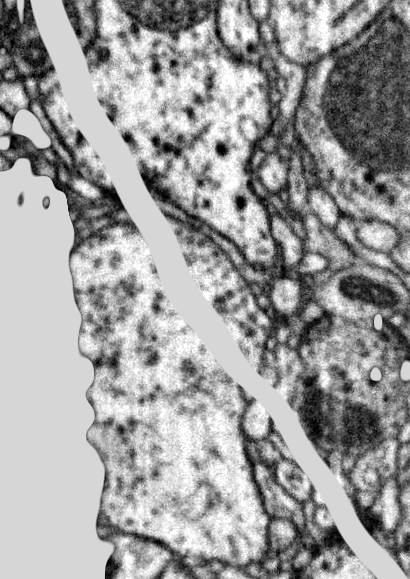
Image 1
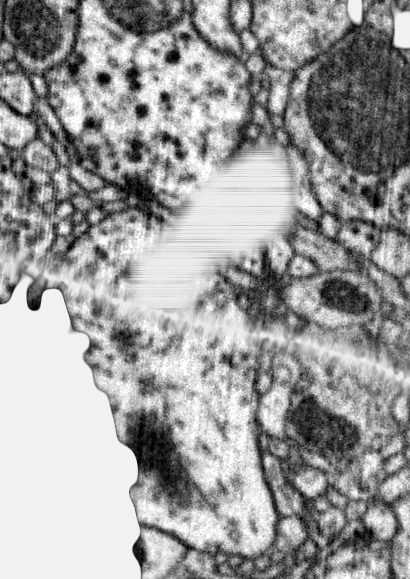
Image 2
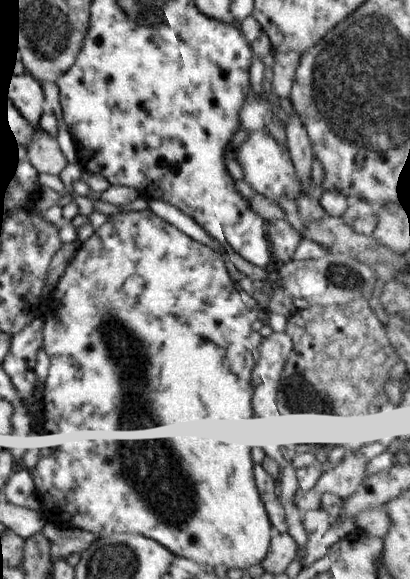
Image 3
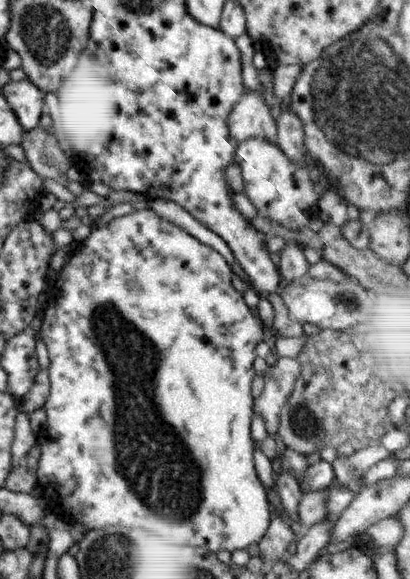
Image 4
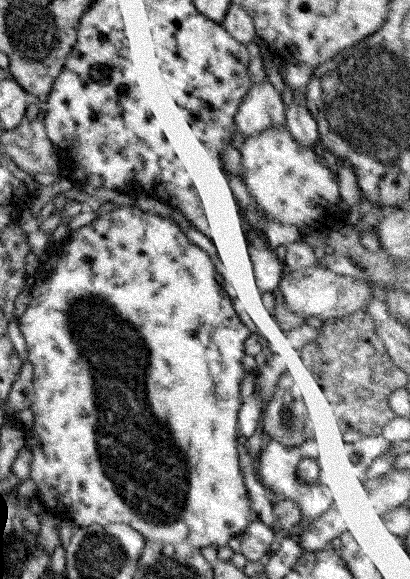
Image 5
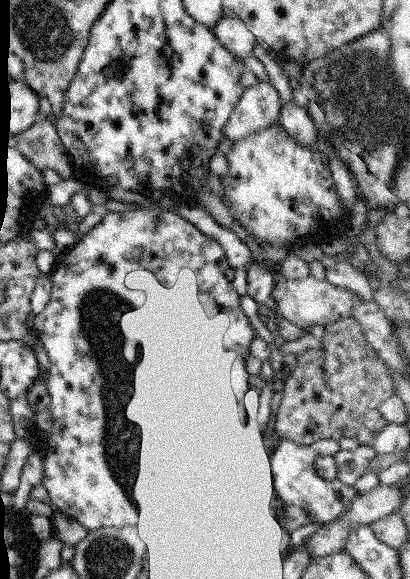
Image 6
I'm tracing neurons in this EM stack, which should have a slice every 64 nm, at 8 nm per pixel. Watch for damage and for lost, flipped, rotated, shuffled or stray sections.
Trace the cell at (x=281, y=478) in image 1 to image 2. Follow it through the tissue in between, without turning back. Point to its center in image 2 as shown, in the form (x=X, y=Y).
(x=310, y=483)

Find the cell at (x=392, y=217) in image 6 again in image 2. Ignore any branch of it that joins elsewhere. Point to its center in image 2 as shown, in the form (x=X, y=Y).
(x=395, y=254)

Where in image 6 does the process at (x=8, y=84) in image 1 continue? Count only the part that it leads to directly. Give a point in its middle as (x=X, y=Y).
(x=20, y=105)

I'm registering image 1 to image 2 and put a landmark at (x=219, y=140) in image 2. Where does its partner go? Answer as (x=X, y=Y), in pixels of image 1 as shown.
(x=234, y=137)

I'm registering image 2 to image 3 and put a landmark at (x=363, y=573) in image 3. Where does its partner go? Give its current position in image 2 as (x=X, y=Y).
(x=372, y=578)

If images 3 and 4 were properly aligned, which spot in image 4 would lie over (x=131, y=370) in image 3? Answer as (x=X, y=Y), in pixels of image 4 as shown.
(x=133, y=370)

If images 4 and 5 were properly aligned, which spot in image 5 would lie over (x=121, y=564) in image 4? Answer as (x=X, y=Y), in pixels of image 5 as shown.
(x=110, y=562)

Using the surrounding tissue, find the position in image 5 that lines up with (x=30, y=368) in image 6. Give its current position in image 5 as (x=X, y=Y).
(x=13, y=368)

